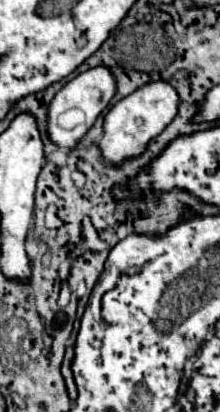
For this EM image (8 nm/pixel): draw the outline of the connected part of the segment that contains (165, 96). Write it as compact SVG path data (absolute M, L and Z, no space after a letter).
M151 81L133 91L131 95L127 95L125 99L121 99L119 103L115 103L105 115L105 127L103 127L105 135L99 143L103 157L109 163L119 165L121 159L143 153L147 141L157 137L157 133L161 133L169 125L169 121L173 121L173 117L177 115L177 107L179 107L179 95L175 87L167 81Z

